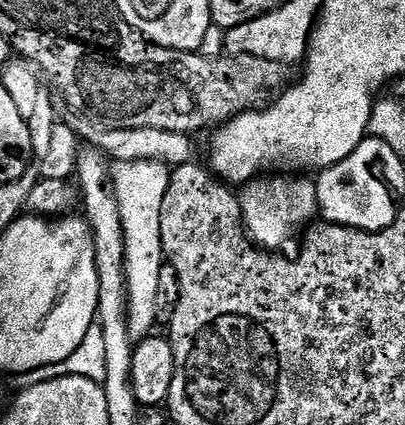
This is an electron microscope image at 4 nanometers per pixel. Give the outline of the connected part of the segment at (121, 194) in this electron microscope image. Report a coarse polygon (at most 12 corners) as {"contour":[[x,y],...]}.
{"contour":[[119,161],[111,182],[126,230],[126,324],[158,323],[163,162]]}

